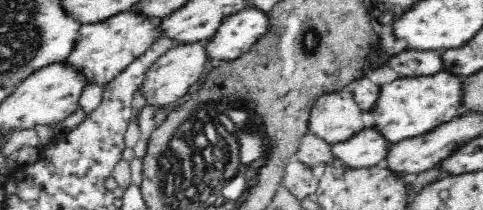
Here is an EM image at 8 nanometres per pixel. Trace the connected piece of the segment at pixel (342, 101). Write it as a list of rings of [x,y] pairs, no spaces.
[[[352,91],[323,94],[311,110],[308,130],[332,145],[346,142],[365,129],[362,111]]]

